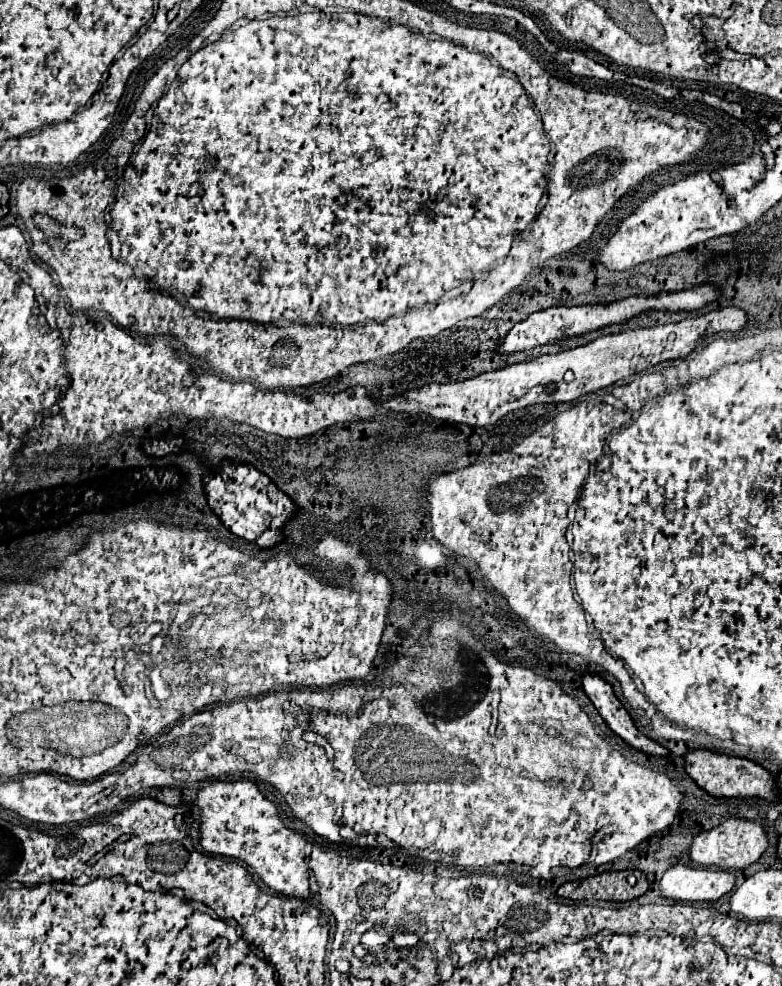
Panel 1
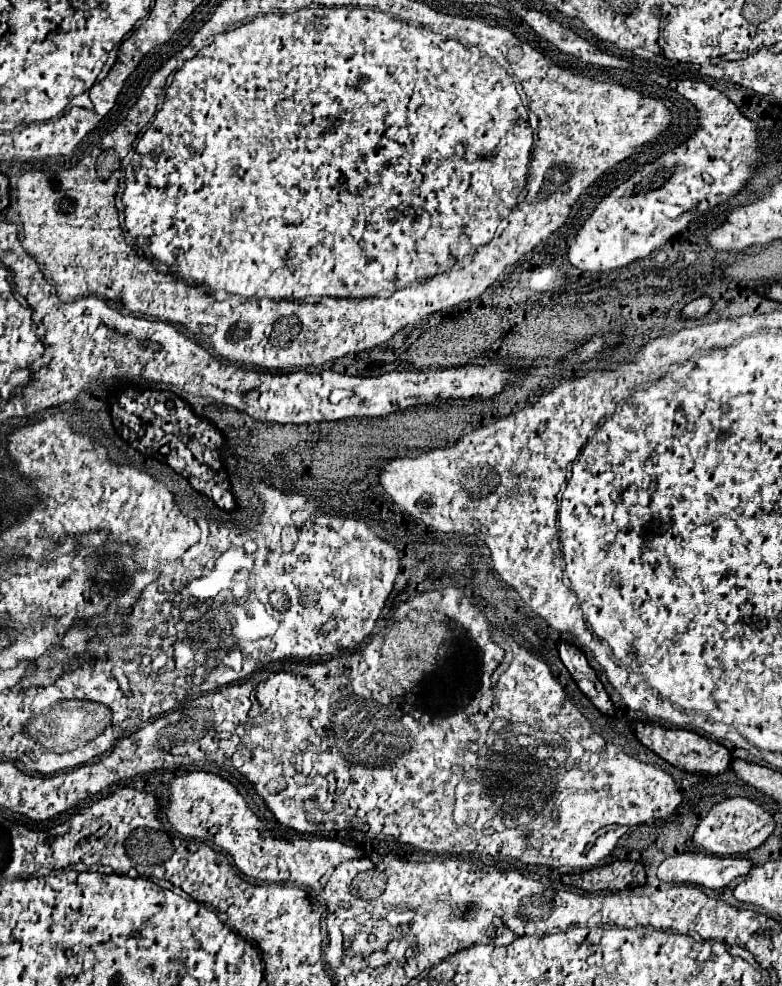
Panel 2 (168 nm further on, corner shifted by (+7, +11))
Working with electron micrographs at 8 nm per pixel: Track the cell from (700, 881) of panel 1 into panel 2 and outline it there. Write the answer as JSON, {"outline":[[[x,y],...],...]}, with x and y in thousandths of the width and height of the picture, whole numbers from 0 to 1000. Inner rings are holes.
{"outline":[[[871,865],[850,871],[840,889],[853,896],[881,896],[902,902],[922,902],[942,889],[953,889],[963,879],[963,873],[953,869],[917,869],[899,865]]]}

